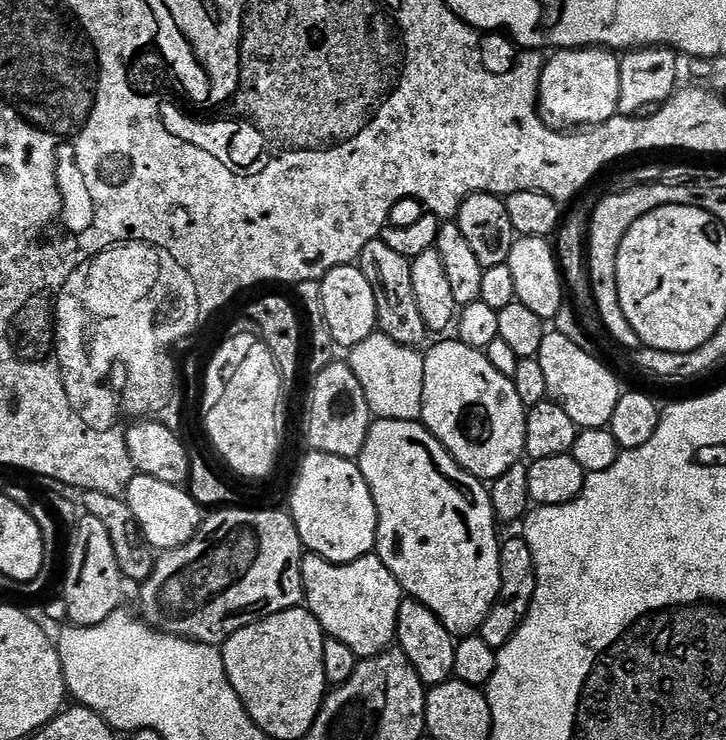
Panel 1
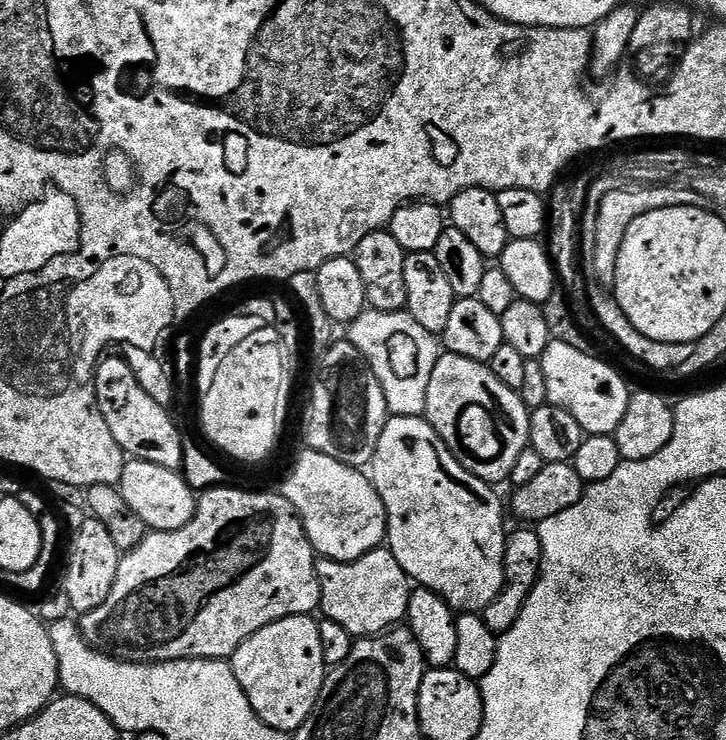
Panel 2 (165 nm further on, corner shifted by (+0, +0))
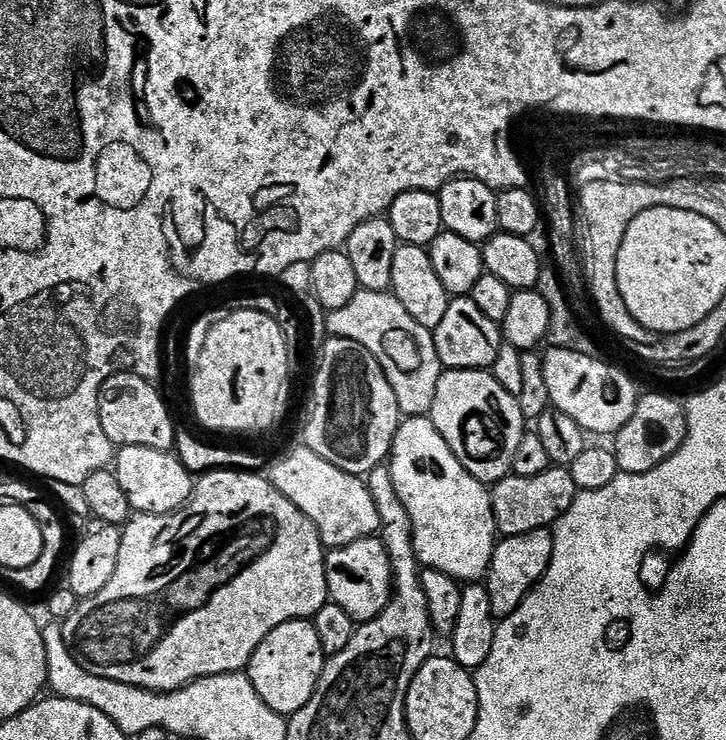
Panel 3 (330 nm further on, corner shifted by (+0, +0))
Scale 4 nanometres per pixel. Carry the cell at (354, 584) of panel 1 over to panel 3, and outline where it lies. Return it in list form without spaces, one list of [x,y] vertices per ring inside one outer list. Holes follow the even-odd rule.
[[[369,538],[350,542],[345,548],[333,548],[324,557],[326,582],[331,603],[342,606],[358,622],[373,620],[388,605],[394,591],[392,563],[383,540]]]

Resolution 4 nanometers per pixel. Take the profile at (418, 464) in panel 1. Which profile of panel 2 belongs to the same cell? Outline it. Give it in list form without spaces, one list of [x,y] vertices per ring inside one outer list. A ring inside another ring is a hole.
[[[389,415],[388,421],[386,422],[386,426],[382,430],[382,438],[378,438],[378,446],[374,450],[374,458],[372,459],[370,465],[370,479],[372,481],[372,485],[374,486],[374,490],[378,490],[378,494],[382,498],[382,502],[386,506],[386,514],[388,515],[388,535],[386,537],[386,547],[389,552],[394,554],[394,558],[398,558],[398,566],[402,566],[402,570],[405,574],[408,575],[409,581],[415,582],[419,587],[428,588],[434,594],[438,594],[448,603],[448,607],[455,610],[460,614],[480,614],[483,613],[484,608],[486,606],[490,606],[490,602],[494,602],[494,598],[498,598],[498,594],[502,590],[502,586],[504,585],[504,551],[506,550],[506,531],[504,532],[504,512],[506,516],[506,508],[500,505],[500,500],[496,497],[497,489],[493,487],[491,484],[487,484],[486,481],[478,479],[474,474],[470,474],[467,472],[465,468],[462,467],[461,464],[456,461],[456,455],[452,453],[451,450],[446,446],[446,442],[442,437],[437,434],[431,424],[428,423],[427,419],[424,416],[393,416]]]

